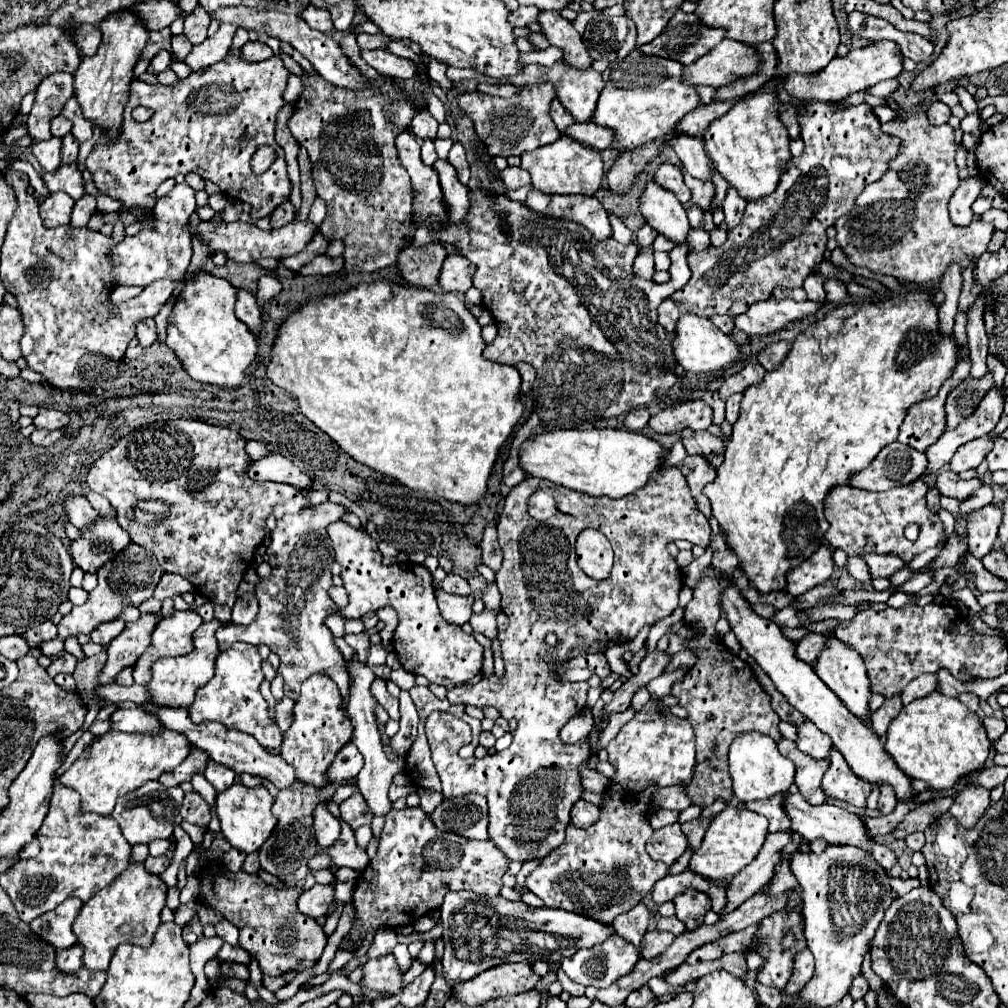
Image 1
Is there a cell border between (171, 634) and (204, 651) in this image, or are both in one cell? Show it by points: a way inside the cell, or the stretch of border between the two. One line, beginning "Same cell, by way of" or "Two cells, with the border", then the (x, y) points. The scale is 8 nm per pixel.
Two cells, with the border (146, 685), (150, 682), (152, 665), (157, 660), (164, 657), (185, 656), (185, 654), (193, 651), (194, 633), (204, 622)

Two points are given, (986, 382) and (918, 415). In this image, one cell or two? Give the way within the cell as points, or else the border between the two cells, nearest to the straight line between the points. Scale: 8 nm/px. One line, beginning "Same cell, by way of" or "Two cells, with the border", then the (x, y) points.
Two cells, with the border (945, 431), (946, 412), (944, 409), (944, 405), (947, 396), (963, 380), (965, 380), (965, 378), (970, 377)

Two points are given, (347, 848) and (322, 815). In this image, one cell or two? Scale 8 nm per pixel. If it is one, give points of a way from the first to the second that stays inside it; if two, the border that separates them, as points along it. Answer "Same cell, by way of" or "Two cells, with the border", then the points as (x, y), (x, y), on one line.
Two cells, with the border (326, 851), (341, 837), (341, 824)

